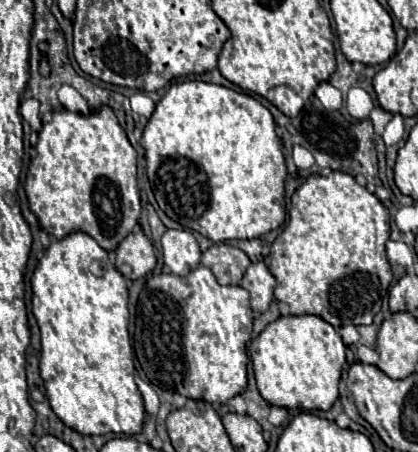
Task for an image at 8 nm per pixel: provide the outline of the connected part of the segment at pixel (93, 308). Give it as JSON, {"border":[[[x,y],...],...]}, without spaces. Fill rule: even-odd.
{"border":[[[72,233],[60,241],[52,241],[50,247],[44,251],[42,261],[38,263],[38,269],[34,271],[32,277],[32,313],[38,321],[40,333],[42,333],[42,355],[40,355],[40,377],[44,379],[46,395],[50,401],[52,411],[58,415],[58,419],[78,431],[80,435],[106,435],[106,433],[116,433],[116,435],[138,435],[142,431],[142,421],[146,417],[144,411],[144,399],[138,391],[138,385],[134,381],[134,363],[132,363],[132,345],[130,345],[130,333],[128,333],[128,281],[116,271],[116,267],[110,265],[110,255],[86,233]]]}

